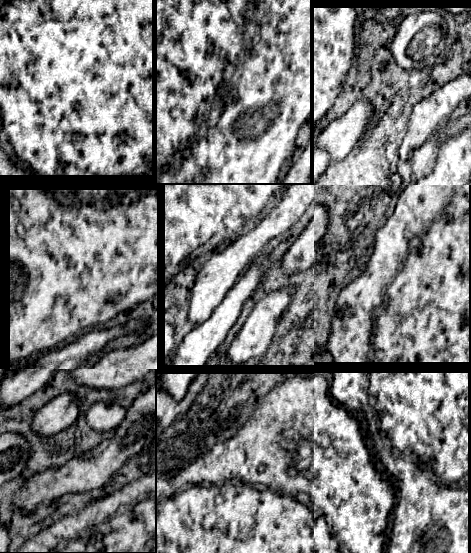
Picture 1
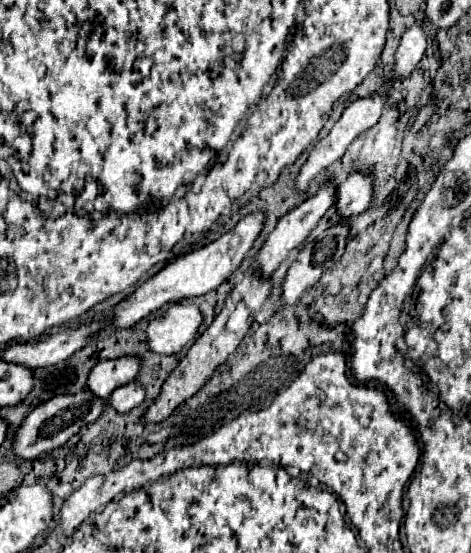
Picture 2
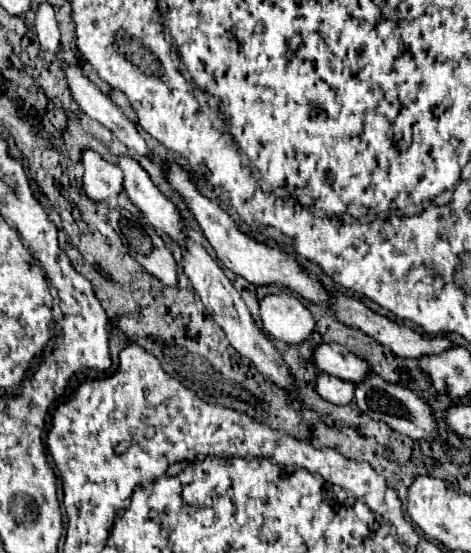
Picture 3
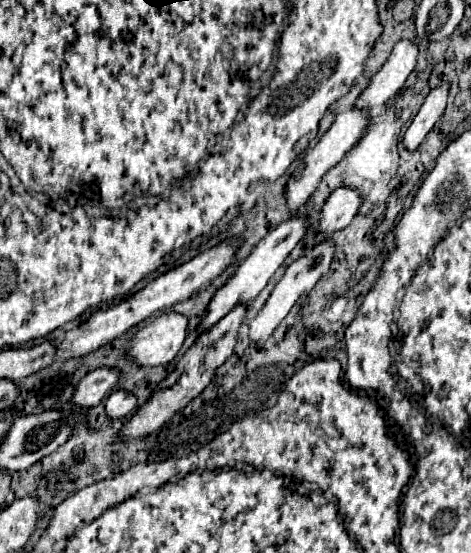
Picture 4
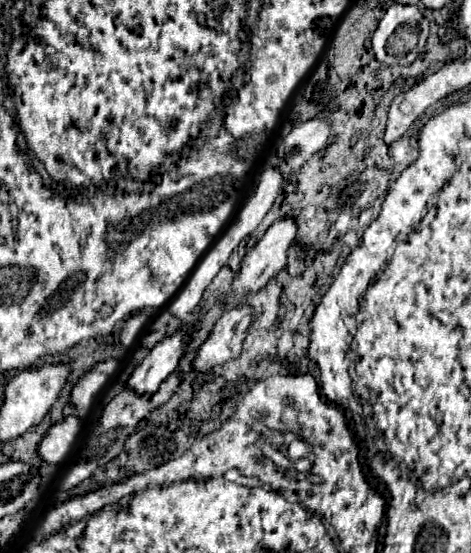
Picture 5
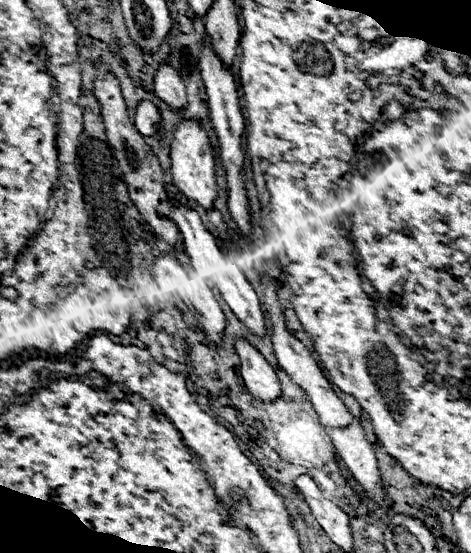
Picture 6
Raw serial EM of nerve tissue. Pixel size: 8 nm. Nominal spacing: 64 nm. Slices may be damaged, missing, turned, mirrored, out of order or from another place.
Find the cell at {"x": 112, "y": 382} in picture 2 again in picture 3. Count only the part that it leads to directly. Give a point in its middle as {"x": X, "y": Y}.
{"x": 334, "y": 360}

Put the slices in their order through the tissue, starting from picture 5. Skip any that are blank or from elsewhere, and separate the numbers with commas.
5, 1, 6, 4, 2, 3

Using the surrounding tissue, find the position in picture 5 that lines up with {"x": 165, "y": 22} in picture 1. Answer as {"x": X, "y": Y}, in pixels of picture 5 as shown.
{"x": 181, "y": 31}

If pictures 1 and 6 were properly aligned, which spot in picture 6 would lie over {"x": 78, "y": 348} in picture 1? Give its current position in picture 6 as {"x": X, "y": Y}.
{"x": 227, "y": 99}

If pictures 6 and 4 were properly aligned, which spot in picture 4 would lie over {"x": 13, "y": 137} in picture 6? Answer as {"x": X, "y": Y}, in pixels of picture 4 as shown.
{"x": 179, "y": 530}

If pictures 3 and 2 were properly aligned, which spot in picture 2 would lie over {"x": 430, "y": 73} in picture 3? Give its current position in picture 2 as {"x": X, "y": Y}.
{"x": 40, "y": 73}

